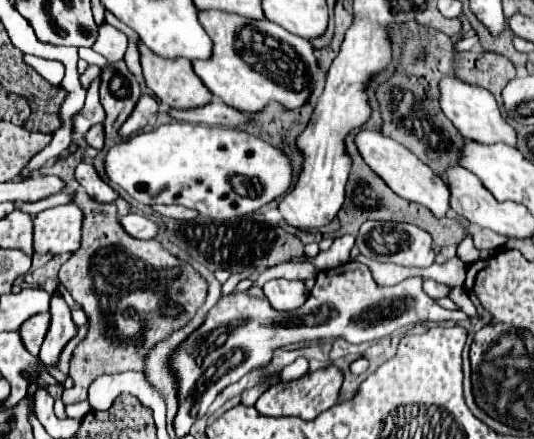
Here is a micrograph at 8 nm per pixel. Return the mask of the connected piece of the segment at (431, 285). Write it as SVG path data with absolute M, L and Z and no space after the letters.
M424 280L422 288L432 298L440 298L440 296L446 296L448 294L448 288L444 284L440 284L440 282L434 282L434 280Z

